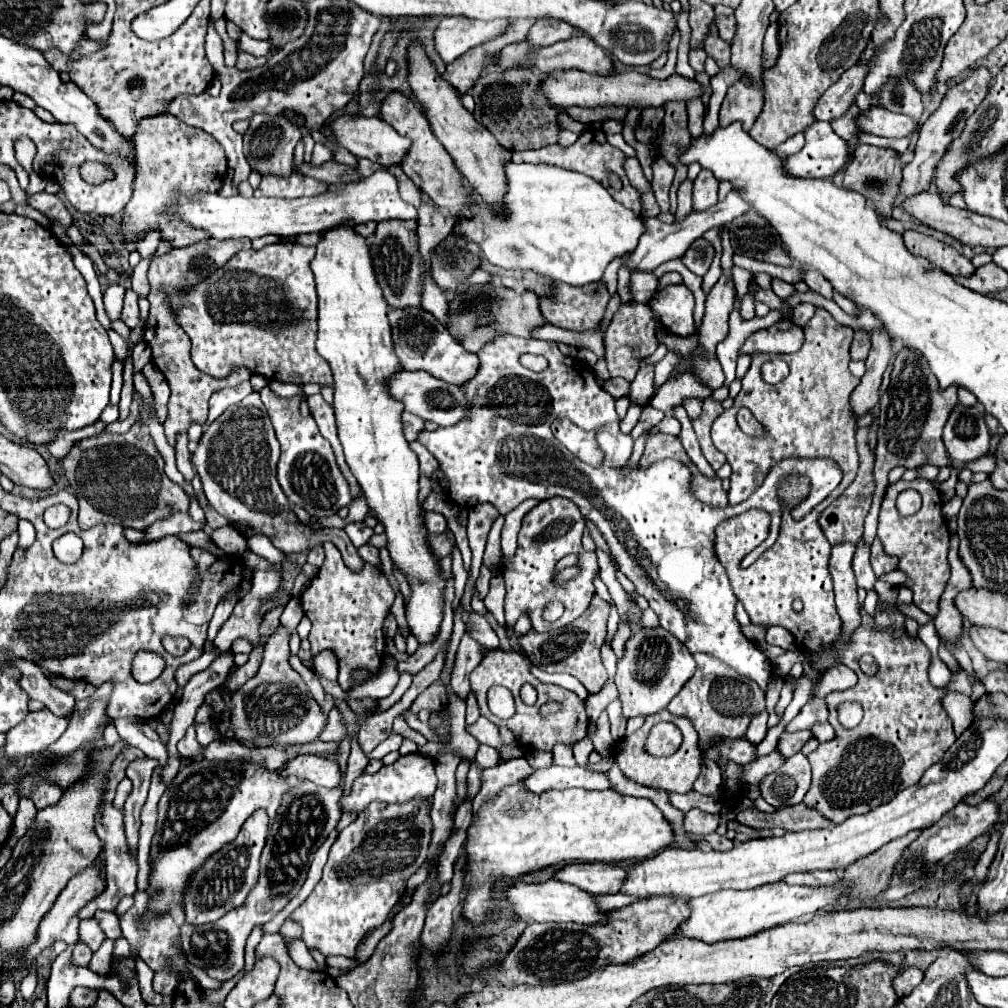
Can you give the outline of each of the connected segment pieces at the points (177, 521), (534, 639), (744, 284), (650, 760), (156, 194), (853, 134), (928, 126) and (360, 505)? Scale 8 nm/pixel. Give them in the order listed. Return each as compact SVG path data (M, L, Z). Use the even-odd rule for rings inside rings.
M173 510L167 518L157 520L145 530L145 540L143 542L155 542L161 540L167 534L185 534L185 532L197 532L203 530L201 522L195 522L189 512L179 512Z
M595 596L591 606L587 608L587 612L579 620L575 620L567 628L561 628L559 632L539 634L539 632L531 630L525 636L521 636L521 646L525 648L525 652L527 652L527 656L533 664L537 664L537 666L557 664L557 666L561 666L563 674L575 676L587 688L587 692L595 694L609 680L607 670L605 670L605 666L601 662L601 656L599 656L599 648L601 648L603 638L605 638L607 616L609 616L609 604L603 602L599 596Z
M734 265L731 275L735 284L738 300L741 303L744 295L748 292L751 273Z
M659 710L657 714L647 716L645 724L643 724L637 732L623 736L623 738L615 743L614 758L615 762L619 764L621 772L623 772L627 778L631 778L633 782L637 782L637 784L651 786L651 788L663 788L663 790L667 790L667 792L687 794L687 792L693 790L693 782L697 780L697 776L699 776L699 772L701 772L703 752L699 750L697 732L695 732L695 728L691 728L691 722L689 722L687 718L677 718L677 716L671 716L671 712L667 712L667 710ZM655 722L675 722L677 728L683 730L683 746L681 746L673 756L653 758L653 756L649 756L647 752L643 752L643 740L647 738L647 732L655 726Z
M171 114L141 120L135 144L137 176L133 182L133 198L125 206L121 220L121 236L125 244L135 244L147 232L159 232L161 240L171 242L173 248L191 246L199 240L207 240L209 234L187 222L169 210L175 206L177 196L193 196L195 192L219 192L227 174L227 158L223 146L207 132L191 128Z
M853 104L843 116L831 122L834 132L848 142L851 159L856 147L857 135L860 133L860 129L856 123L859 113L859 108L856 104Z
M975 70L967 80L947 84L949 90L947 90L947 96L943 98L939 110L935 114L931 114L927 118L927 122L923 124L923 128L919 130L919 140L917 140L917 146L915 146L915 158L913 158L913 162L903 168L903 178L901 178L901 184L899 184L901 200L929 190L929 184L933 182L935 164L939 162L939 158L943 158L943 152L947 150L947 144L951 144L951 140L955 136L959 136L959 132L963 130L965 120L983 102L983 98L987 96L989 84L991 84L991 74L987 70Z
M355 498L351 504L349 504L349 516L347 516L347 522L359 522L365 518L365 514L374 515L369 508L367 508L367 502L361 498Z

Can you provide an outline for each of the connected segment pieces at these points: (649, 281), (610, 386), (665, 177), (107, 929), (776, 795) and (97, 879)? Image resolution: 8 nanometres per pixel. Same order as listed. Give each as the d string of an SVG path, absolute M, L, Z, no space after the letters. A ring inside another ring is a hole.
M631 272L631 294L635 302L649 302L657 288L657 278L651 272Z
M611 378L605 382L605 390L617 400L617 398L623 398L629 394L629 382L623 380L623 378Z
M661 156L655 158L651 168L653 168L653 182L651 182L651 186L653 186L653 192L655 192L657 204L659 204L661 212L667 212L669 210L669 188L671 188L673 176L675 176L675 168Z
M97 910L94 918L99 921L99 926L107 938L115 940L123 936L119 919L115 912Z
M795 754L785 760L785 764L767 774L761 784L761 796L775 808L781 806L795 806L803 802L811 786L811 766L803 754Z
M93 864L89 868L85 868L83 872L79 872L77 876L73 876L67 884L67 888L59 894L55 906L51 908L51 912L43 918L43 924L39 924L39 936L35 940L35 948L31 948L31 960L23 960L25 966L29 966L37 954L41 954L45 948L49 948L53 942L57 940L63 940L67 944L75 944L79 940L79 910L85 908L93 898L97 898L107 886L107 880L105 880L105 874L103 874L103 868L101 864Z

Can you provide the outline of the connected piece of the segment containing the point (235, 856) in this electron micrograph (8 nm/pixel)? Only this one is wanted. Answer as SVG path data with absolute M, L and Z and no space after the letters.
M259 810L247 818L239 836L233 842L225 844L221 850L211 854L203 864L203 868L191 874L191 882L183 900L187 924L215 922L227 912L239 908L239 904L243 904L243 900L247 898L247 892L251 892L259 876L259 856L265 846L265 838L267 838L265 812Z

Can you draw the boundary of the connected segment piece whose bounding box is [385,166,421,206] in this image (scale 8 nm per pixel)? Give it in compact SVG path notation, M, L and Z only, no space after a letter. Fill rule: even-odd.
M399 166L395 168L385 168L389 172L395 172L399 176L399 192L403 196L403 200L407 200L409 204L415 204L419 206L421 204L421 194L419 194L419 188L415 188L415 184L411 184L411 180L407 180L407 176L403 174L403 170L399 170Z

